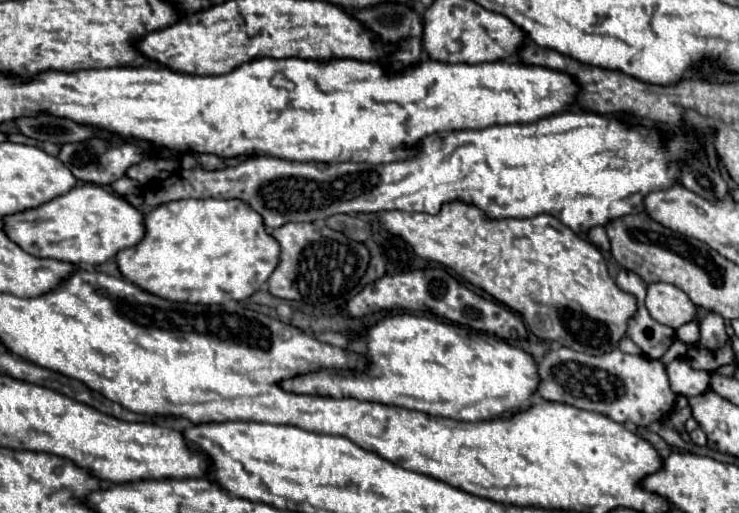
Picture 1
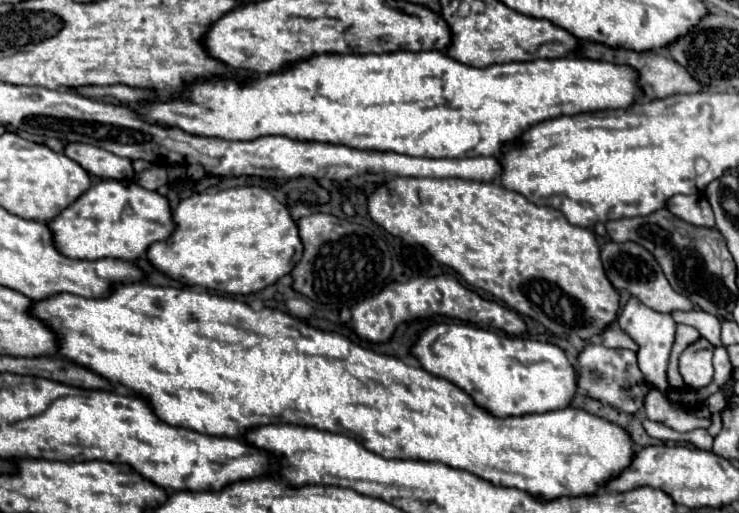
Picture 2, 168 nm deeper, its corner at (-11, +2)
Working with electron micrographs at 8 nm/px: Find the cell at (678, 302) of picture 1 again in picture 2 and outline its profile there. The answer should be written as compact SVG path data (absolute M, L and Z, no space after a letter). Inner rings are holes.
M605 242L601 246L601 262L605 268L605 276L611 282L611 286L615 290L625 290L631 296L635 296L637 300L641 300L643 304L647 304L649 308L657 310L657 312L673 312L673 310L693 310L693 304L689 298L677 294L671 284L667 282L663 270L659 268L657 260L653 258L653 254L649 250L645 250L643 246L639 246L637 242Z

